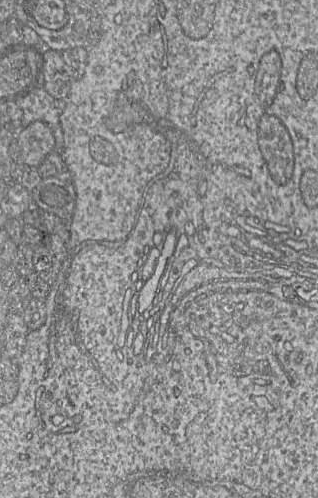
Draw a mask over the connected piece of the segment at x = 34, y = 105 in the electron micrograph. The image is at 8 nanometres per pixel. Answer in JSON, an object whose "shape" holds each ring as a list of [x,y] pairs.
{"shape":[[[35,87],[27,96],[18,99],[16,101],[16,104],[20,107],[20,109],[23,112],[21,128],[25,128],[35,121],[41,121],[47,124],[55,138],[54,150],[62,152],[63,157],[64,134],[60,123],[60,115],[64,110],[65,100],[56,99],[52,97],[44,88]]]}

